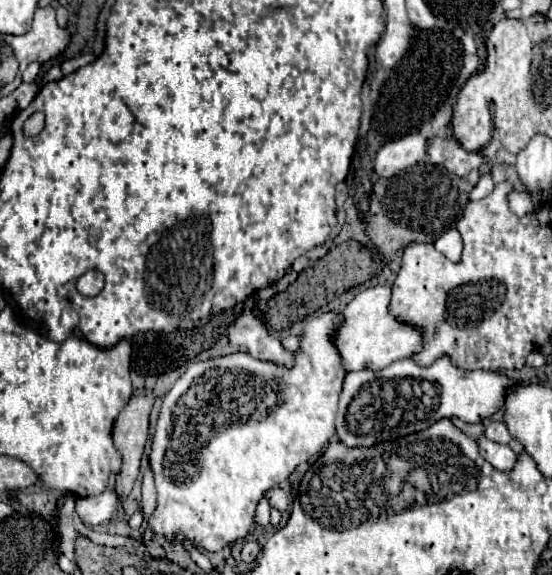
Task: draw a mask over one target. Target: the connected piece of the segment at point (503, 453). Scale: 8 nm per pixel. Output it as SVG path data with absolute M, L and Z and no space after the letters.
M485 435L477 439L477 445L479 445L479 453L481 457L491 463L495 469L499 471L509 471L515 461L517 461L517 455L511 451L509 445L501 445L501 443L493 443L491 439L487 439Z

